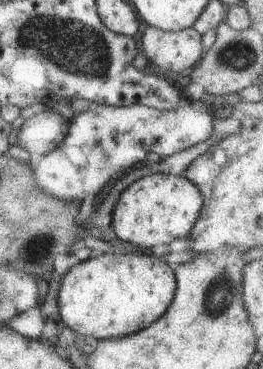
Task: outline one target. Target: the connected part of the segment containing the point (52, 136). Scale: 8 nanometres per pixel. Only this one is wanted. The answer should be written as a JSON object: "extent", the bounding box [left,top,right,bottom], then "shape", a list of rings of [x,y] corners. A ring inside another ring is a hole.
{"extent":[18,111,70,157],"shape":[[[45,111],[26,118],[18,130],[18,142],[33,157],[53,152],[68,133],[70,122],[57,111]]]}

